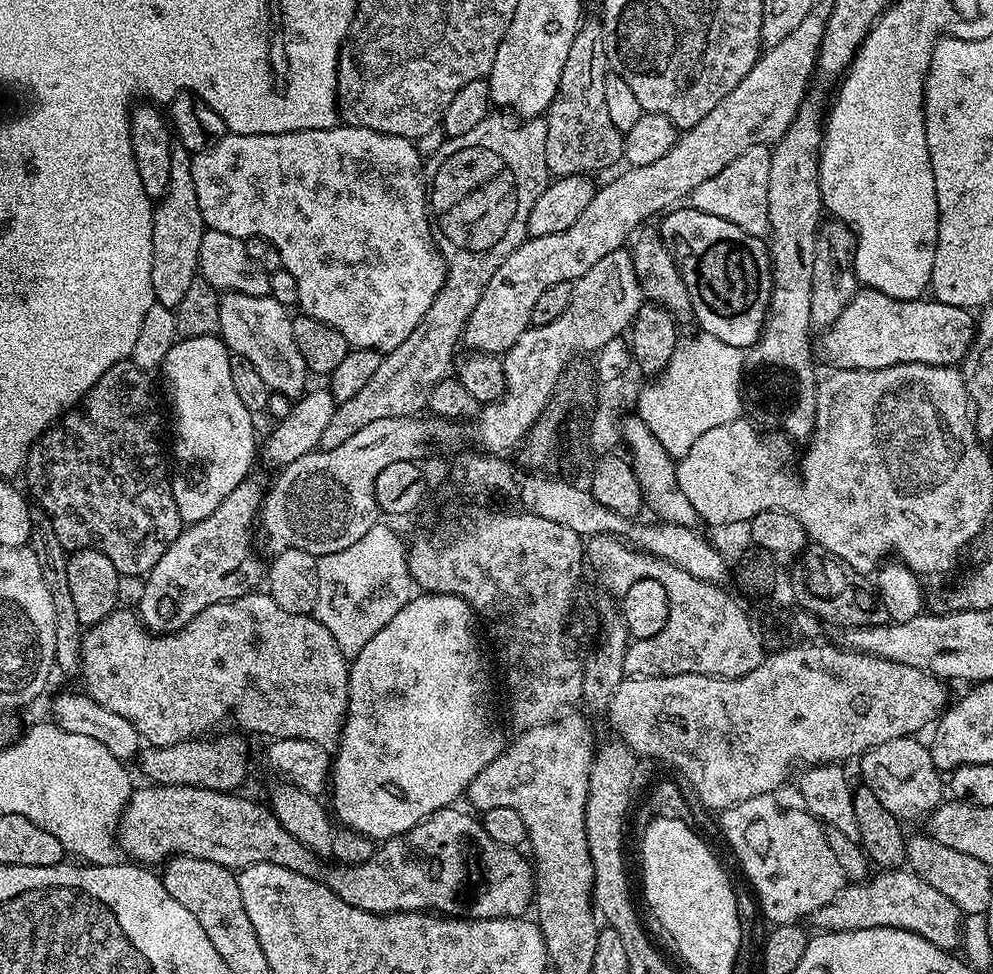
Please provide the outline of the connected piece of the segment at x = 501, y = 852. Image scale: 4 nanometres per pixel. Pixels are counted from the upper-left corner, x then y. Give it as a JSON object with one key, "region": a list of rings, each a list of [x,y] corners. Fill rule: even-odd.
{"region":[[[152,784],[148,788],[137,787],[132,793],[132,797],[128,800],[128,805],[124,808],[124,813],[120,816],[120,826],[118,829],[118,843],[120,851],[129,861],[135,862],[140,866],[157,866],[163,865],[172,859],[173,856],[193,856],[194,858],[206,858],[210,862],[218,862],[222,866],[239,870],[249,868],[255,864],[273,864],[274,866],[286,866],[286,870],[294,870],[303,876],[311,876],[319,878],[330,890],[334,890],[338,894],[338,898],[342,898],[342,902],[350,902],[350,906],[358,906],[358,910],[366,910],[373,912],[379,916],[385,916],[391,912],[423,912],[431,910],[436,914],[445,916],[465,916],[473,920],[493,920],[494,918],[510,918],[511,916],[520,918],[525,915],[524,912],[533,907],[534,893],[536,890],[536,881],[534,879],[534,868],[530,863],[529,857],[523,856],[520,848],[511,848],[510,846],[502,846],[498,842],[494,842],[494,838],[490,838],[490,834],[486,834],[486,830],[481,826],[479,819],[475,815],[467,816],[464,812],[459,812],[459,807],[449,806],[438,810],[432,816],[427,816],[422,822],[418,822],[416,826],[410,830],[406,830],[400,836],[391,836],[389,840],[383,841],[377,847],[375,854],[366,862],[361,864],[341,864],[337,863],[336,868],[324,868],[325,861],[317,856],[315,852],[311,852],[306,846],[302,846],[302,842],[298,842],[298,838],[294,838],[294,834],[290,834],[290,830],[286,830],[286,826],[280,824],[280,819],[271,807],[255,804],[252,800],[240,796],[244,794],[233,794],[232,792],[216,792],[212,788],[202,788],[199,784]]]}

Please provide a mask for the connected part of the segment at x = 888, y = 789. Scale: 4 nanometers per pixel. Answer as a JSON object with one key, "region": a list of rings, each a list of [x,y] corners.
{"region":[[[915,735],[894,738],[890,742],[882,742],[878,746],[868,749],[859,757],[860,776],[863,783],[890,810],[890,814],[903,817],[903,812],[908,816],[916,816],[919,812],[927,813],[941,803],[942,795],[946,788],[946,780],[936,763],[932,761],[932,749],[924,744]]]}

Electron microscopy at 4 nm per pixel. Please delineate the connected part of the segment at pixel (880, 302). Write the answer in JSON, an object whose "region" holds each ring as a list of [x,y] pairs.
{"region":[[[864,286],[835,322],[823,329],[818,352],[836,370],[876,370],[906,362],[956,366],[967,356],[975,334],[976,320],[967,308],[950,306],[935,298],[899,300]]]}

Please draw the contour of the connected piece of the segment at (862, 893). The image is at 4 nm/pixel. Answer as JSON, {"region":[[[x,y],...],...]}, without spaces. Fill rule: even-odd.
{"region":[[[880,870],[869,875],[865,880],[845,883],[844,888],[826,906],[813,912],[810,924],[813,929],[820,932],[849,932],[850,930],[870,930],[871,928],[897,928],[918,934],[926,938],[934,946],[945,950],[956,950],[962,944],[962,913],[946,894],[934,890],[930,882],[926,882],[921,876],[911,870]]]}

